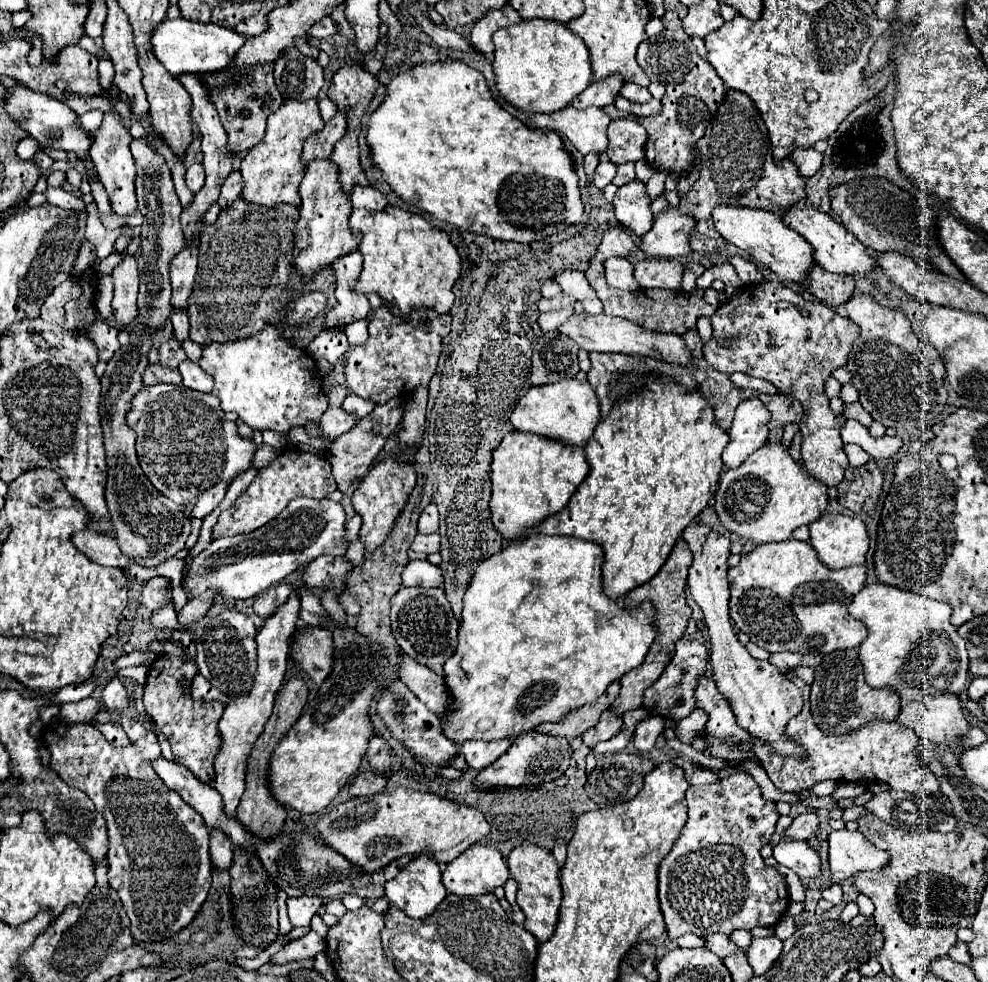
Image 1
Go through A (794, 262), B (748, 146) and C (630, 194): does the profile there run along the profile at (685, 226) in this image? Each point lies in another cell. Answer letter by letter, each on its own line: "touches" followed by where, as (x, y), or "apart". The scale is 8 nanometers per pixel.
A: apart
B: touches (691, 229)
C: touches (650, 228)

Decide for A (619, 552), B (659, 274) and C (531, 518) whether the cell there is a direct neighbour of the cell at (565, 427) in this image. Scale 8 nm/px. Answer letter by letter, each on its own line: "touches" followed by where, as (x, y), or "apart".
A: touches (593, 431)
B: apart
C: touches (549, 437)

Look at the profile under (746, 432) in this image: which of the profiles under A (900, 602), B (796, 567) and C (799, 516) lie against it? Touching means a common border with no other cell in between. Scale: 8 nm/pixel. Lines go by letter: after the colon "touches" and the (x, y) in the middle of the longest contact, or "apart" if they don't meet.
A: apart
B: apart
C: touches (746, 458)

